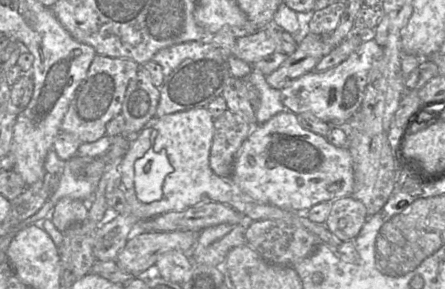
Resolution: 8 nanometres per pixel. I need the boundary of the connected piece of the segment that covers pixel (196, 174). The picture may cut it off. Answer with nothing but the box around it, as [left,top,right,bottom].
[93,108,341,260]

